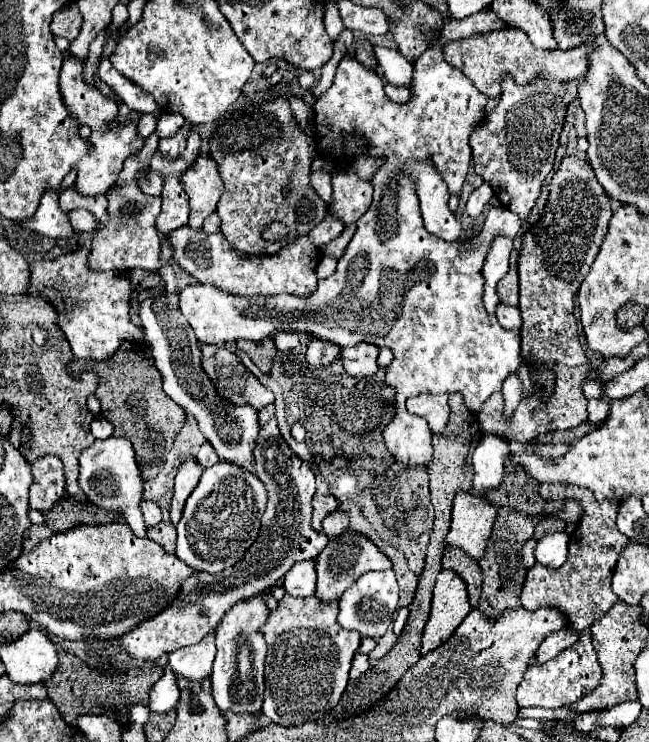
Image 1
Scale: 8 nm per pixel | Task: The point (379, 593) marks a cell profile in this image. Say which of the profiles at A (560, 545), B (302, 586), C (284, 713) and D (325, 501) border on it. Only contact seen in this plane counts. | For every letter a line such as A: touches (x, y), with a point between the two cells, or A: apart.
A: apart
B: apart
C: touches (342, 627)
D: apart

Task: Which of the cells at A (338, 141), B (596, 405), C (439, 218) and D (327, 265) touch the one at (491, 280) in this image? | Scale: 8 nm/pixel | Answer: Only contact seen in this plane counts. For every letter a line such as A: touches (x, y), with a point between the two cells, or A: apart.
A: touches (484, 276)
B: apart
C: apart
D: apart

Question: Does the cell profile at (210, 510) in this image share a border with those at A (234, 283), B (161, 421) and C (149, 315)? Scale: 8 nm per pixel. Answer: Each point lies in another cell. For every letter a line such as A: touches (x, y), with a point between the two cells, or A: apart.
A: apart
B: apart
C: touches (235, 466)

